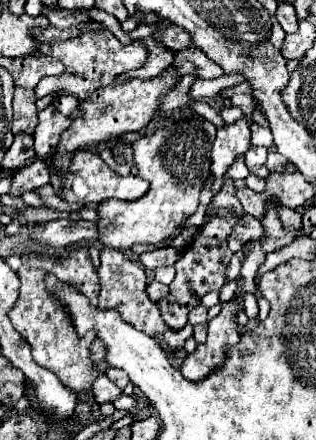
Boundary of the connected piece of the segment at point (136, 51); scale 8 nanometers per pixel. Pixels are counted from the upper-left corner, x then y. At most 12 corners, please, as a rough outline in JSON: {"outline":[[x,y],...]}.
{"outline":[[108,28],[42,44],[66,72],[42,80],[50,92],[84,100],[116,76],[142,68],[142,42],[124,46]]}

